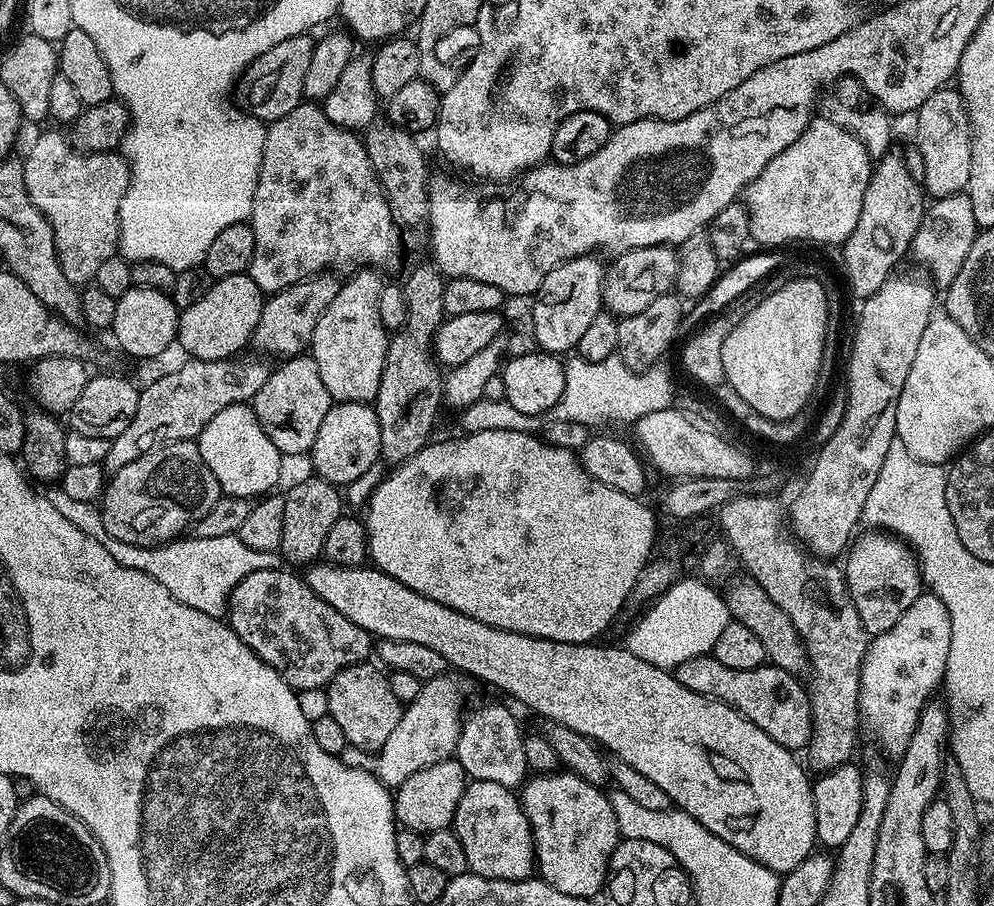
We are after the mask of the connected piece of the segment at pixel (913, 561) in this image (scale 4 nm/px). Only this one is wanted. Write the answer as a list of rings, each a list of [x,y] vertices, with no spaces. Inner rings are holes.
[[[884,530],[868,531],[872,532],[847,549],[848,561],[842,564],[842,571],[848,597],[865,632],[875,634],[890,630],[890,626],[894,626],[894,622],[922,595],[922,564],[903,539]]]

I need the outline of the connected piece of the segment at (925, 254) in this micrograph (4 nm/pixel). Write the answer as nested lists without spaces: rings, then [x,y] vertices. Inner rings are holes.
[[[967,194],[942,196],[927,205],[920,229],[912,239],[911,251],[916,252],[922,263],[932,264],[933,281],[936,279],[941,286],[947,286],[954,282],[958,270],[962,270],[962,262],[966,262],[966,254],[970,254],[970,246],[977,235],[974,210]]]

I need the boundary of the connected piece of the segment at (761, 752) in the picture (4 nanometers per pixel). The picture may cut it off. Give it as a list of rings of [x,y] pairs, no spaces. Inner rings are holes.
[[[316,562],[307,569],[307,572],[306,579],[310,590],[314,590],[314,594],[318,594],[327,604],[334,606],[334,610],[338,610],[338,614],[346,614],[346,618],[350,618],[350,622],[354,622],[354,626],[358,626],[368,633],[369,636],[379,638],[380,640],[418,642],[418,646],[430,646],[430,650],[438,650],[438,654],[442,654],[442,658],[446,658],[446,662],[453,669],[461,668],[462,671],[469,672],[472,676],[478,676],[482,680],[489,680],[490,683],[497,684],[502,691],[509,692],[514,699],[521,700],[524,704],[529,704],[534,711],[541,712],[548,720],[553,720],[551,722],[553,725],[563,725],[563,727],[577,732],[579,736],[591,738],[605,753],[611,754],[613,752],[616,755],[615,759],[619,763],[634,766],[634,770],[638,770],[638,774],[646,774],[646,778],[650,778],[650,782],[654,782],[654,786],[658,786],[672,799],[673,805],[679,811],[690,814],[698,822],[702,822],[702,826],[706,826],[706,830],[710,830],[710,834],[718,834],[718,838],[722,838],[722,842],[730,842],[730,846],[734,846],[742,854],[754,858],[772,872],[783,874],[794,870],[806,857],[813,855],[815,848],[812,847],[817,847],[818,844],[816,839],[814,798],[812,797],[813,781],[811,779],[808,780],[807,774],[804,773],[805,765],[803,763],[800,765],[792,757],[795,756],[793,749],[774,742],[774,738],[770,738],[770,734],[766,734],[766,730],[754,726],[754,722],[750,722],[750,718],[746,718],[728,704],[723,704],[720,700],[713,700],[711,696],[703,696],[692,688],[682,686],[682,682],[678,682],[676,675],[669,669],[659,668],[642,658],[638,658],[624,646],[620,646],[620,648],[603,648],[602,645],[598,644],[599,642],[564,644],[560,640],[544,640],[540,636],[518,634],[510,630],[502,630],[498,626],[490,626],[486,622],[478,622],[478,618],[470,618],[470,614],[462,614],[442,602],[434,602],[434,598],[426,598],[422,594],[410,590],[402,582],[398,582],[394,577],[386,575],[386,573],[381,572],[375,566],[345,568],[343,564]]]

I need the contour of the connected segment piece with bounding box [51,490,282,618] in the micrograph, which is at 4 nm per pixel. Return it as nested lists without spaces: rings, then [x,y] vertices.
[[[63,490],[57,491],[57,496],[53,495],[51,501],[58,510],[58,514],[66,518],[66,522],[78,526],[82,534],[90,534],[90,538],[106,546],[108,553],[119,564],[150,574],[150,578],[162,582],[162,586],[166,586],[166,590],[170,590],[170,594],[178,598],[178,602],[194,610],[202,610],[202,614],[223,617],[229,611],[232,591],[238,586],[238,582],[242,582],[242,578],[258,570],[280,568],[282,564],[279,551],[250,550],[250,546],[246,546],[246,542],[242,542],[236,534],[214,538],[202,538],[192,534],[187,538],[177,538],[166,544],[158,544],[154,548],[127,544],[108,533],[100,517],[100,509],[95,503],[78,502],[78,498],[70,498]]]

